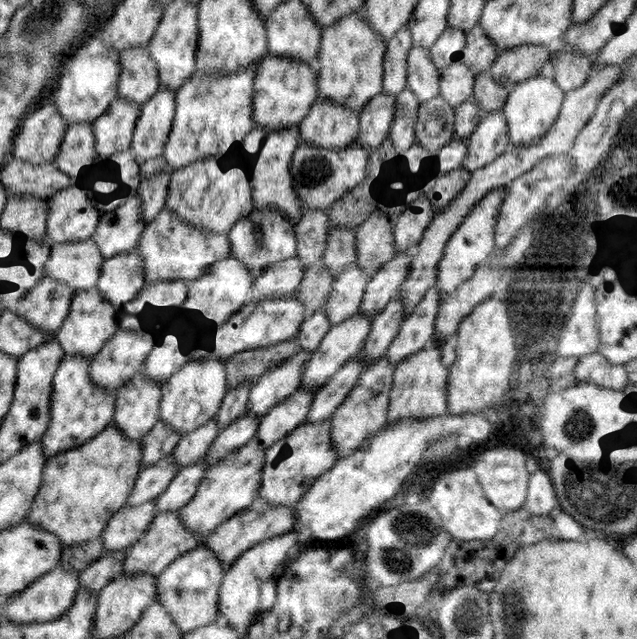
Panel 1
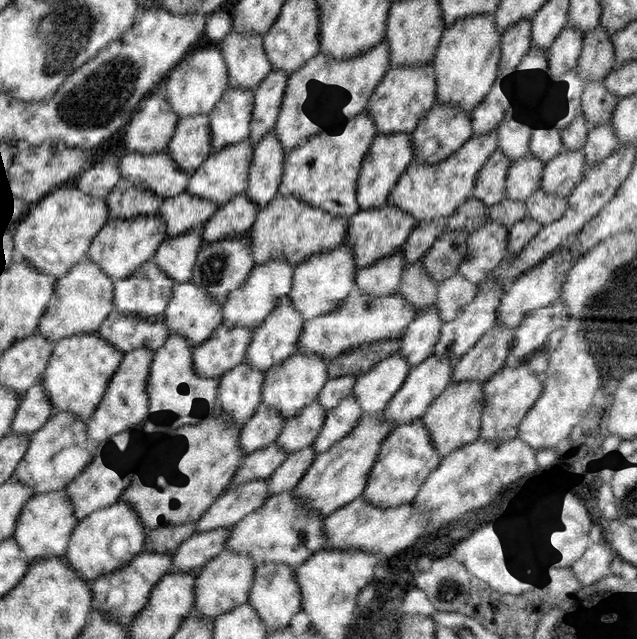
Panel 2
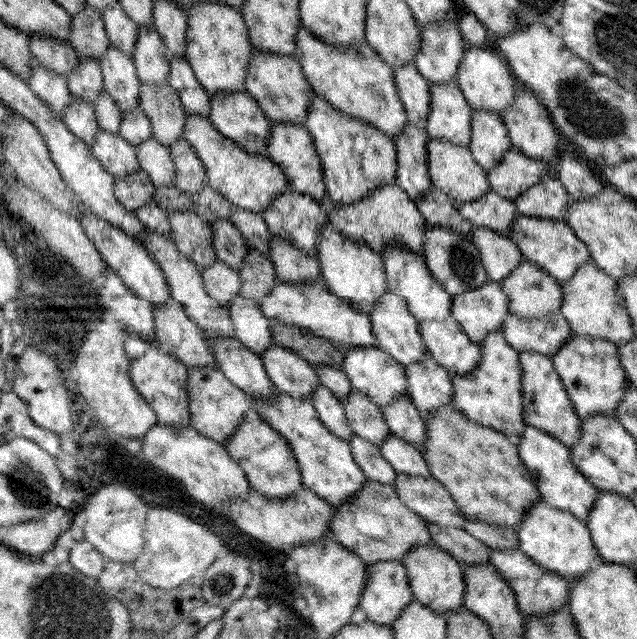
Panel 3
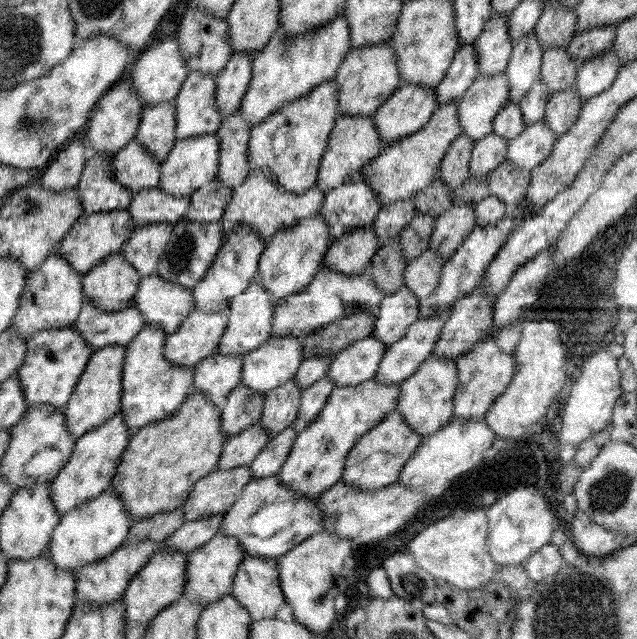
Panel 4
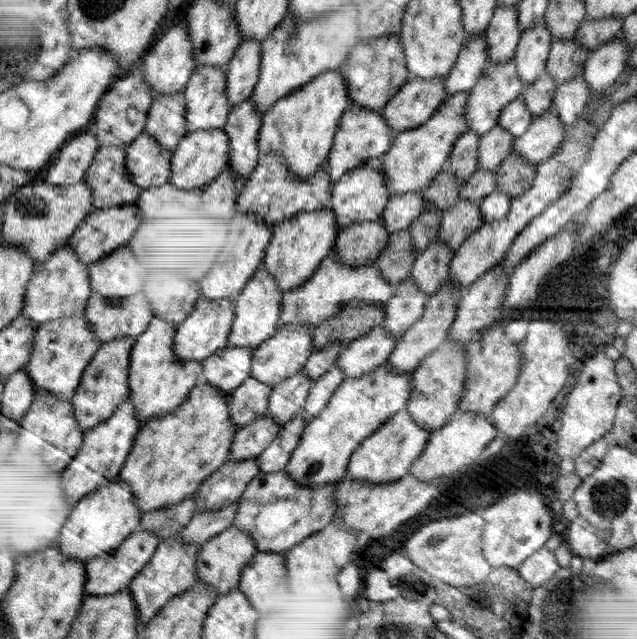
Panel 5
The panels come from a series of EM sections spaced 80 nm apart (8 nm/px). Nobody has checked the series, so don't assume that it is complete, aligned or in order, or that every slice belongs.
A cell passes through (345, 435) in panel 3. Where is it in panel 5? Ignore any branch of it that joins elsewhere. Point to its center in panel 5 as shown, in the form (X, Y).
(319, 395)

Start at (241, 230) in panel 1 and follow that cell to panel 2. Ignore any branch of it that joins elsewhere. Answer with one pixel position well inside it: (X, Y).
(375, 234)

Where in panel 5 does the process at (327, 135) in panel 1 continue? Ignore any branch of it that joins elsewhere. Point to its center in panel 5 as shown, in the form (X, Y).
(418, 100)

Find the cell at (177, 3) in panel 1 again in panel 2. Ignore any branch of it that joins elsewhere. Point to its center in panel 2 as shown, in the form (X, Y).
(294, 39)

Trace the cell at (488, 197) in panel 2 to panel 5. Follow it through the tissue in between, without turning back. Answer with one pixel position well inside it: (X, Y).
(464, 161)

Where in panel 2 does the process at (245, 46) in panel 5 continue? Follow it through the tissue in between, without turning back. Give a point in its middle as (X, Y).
(268, 95)

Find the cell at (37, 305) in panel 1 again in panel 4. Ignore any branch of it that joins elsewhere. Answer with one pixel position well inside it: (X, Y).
(111, 286)

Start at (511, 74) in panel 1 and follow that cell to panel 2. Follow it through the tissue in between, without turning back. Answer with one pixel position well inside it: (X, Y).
(634, 77)

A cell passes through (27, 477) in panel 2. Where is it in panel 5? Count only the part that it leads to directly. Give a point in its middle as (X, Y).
(50, 424)

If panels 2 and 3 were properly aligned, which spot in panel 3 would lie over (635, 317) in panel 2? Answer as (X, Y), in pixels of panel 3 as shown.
(46, 304)

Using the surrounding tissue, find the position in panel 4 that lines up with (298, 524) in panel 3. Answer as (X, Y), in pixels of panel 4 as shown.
(338, 524)

